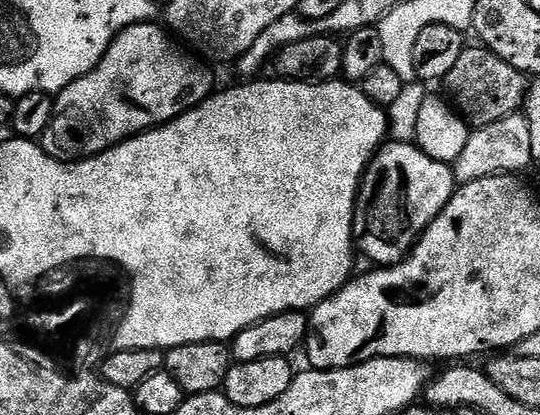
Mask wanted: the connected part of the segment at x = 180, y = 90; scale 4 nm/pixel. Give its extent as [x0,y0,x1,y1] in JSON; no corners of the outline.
[40,21,216,163]

